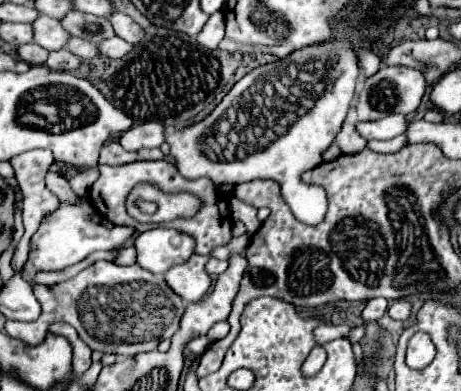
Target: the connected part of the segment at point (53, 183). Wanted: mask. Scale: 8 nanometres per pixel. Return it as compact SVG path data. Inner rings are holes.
M49 172L47 178L45 178L45 182L47 182L47 188L49 188L61 202L75 204L75 200L79 200L79 194L75 194L75 192L71 190L69 182L67 182L61 174L57 174L57 172Z

